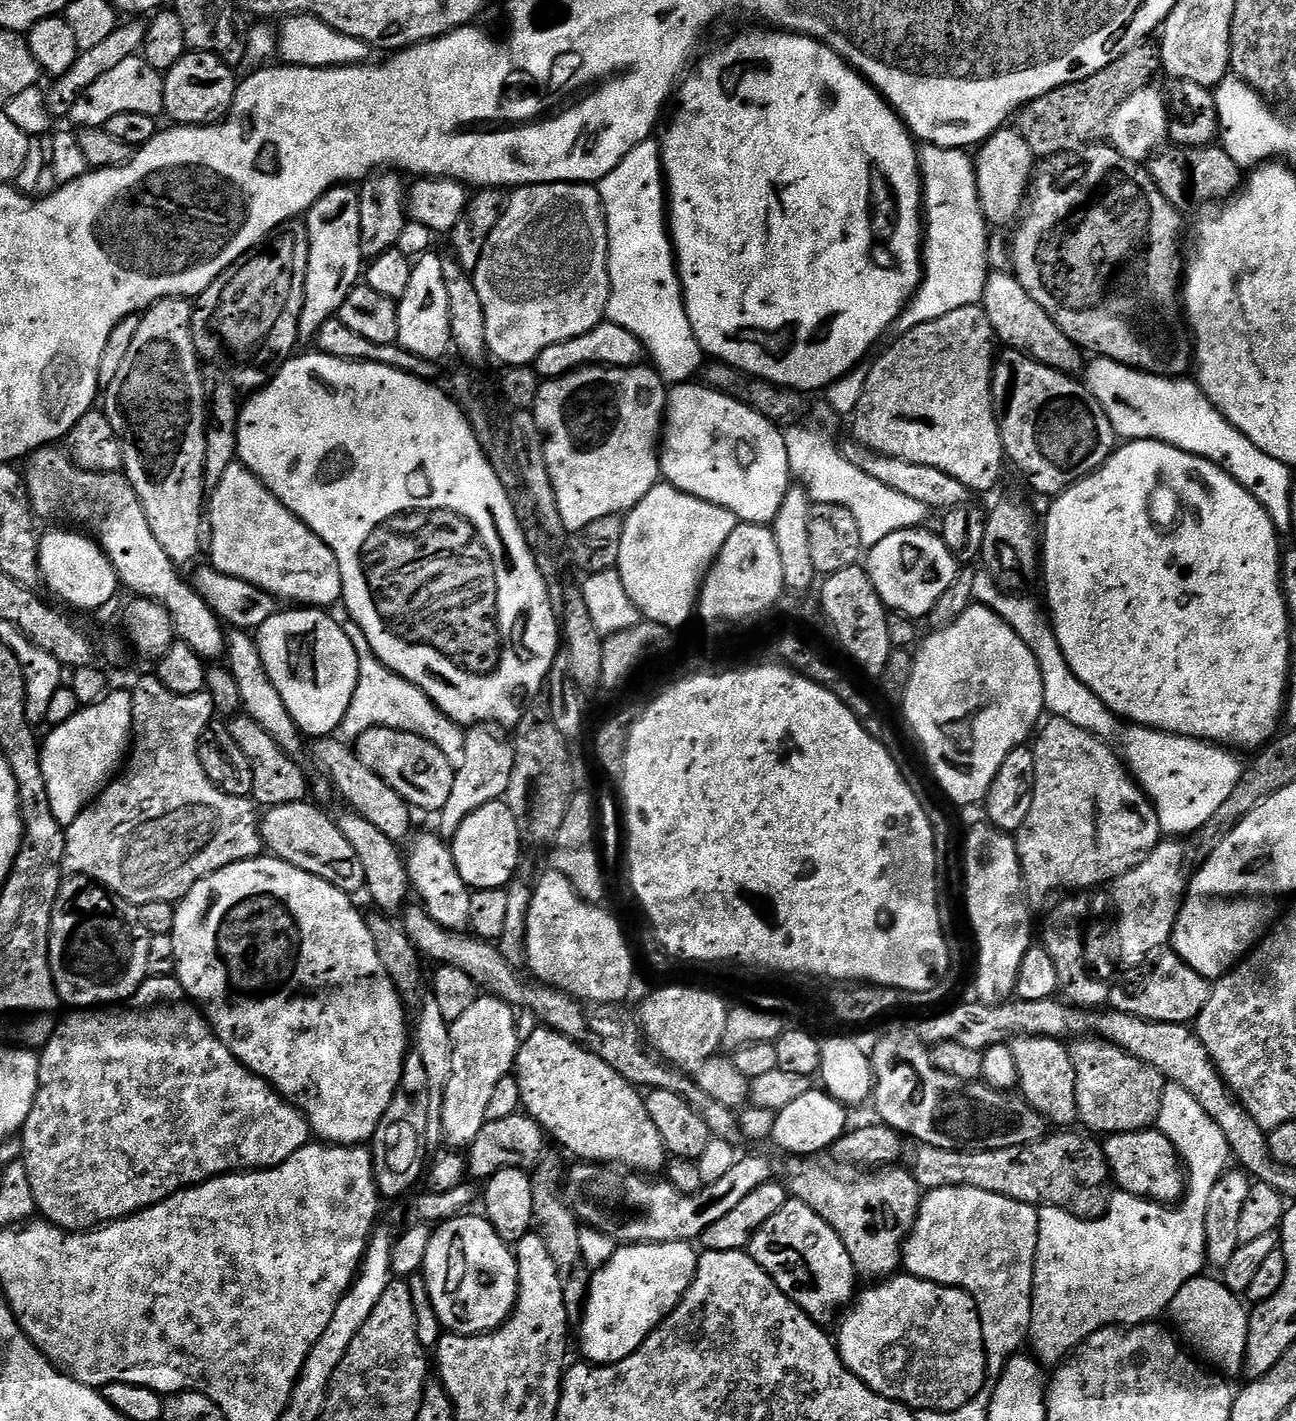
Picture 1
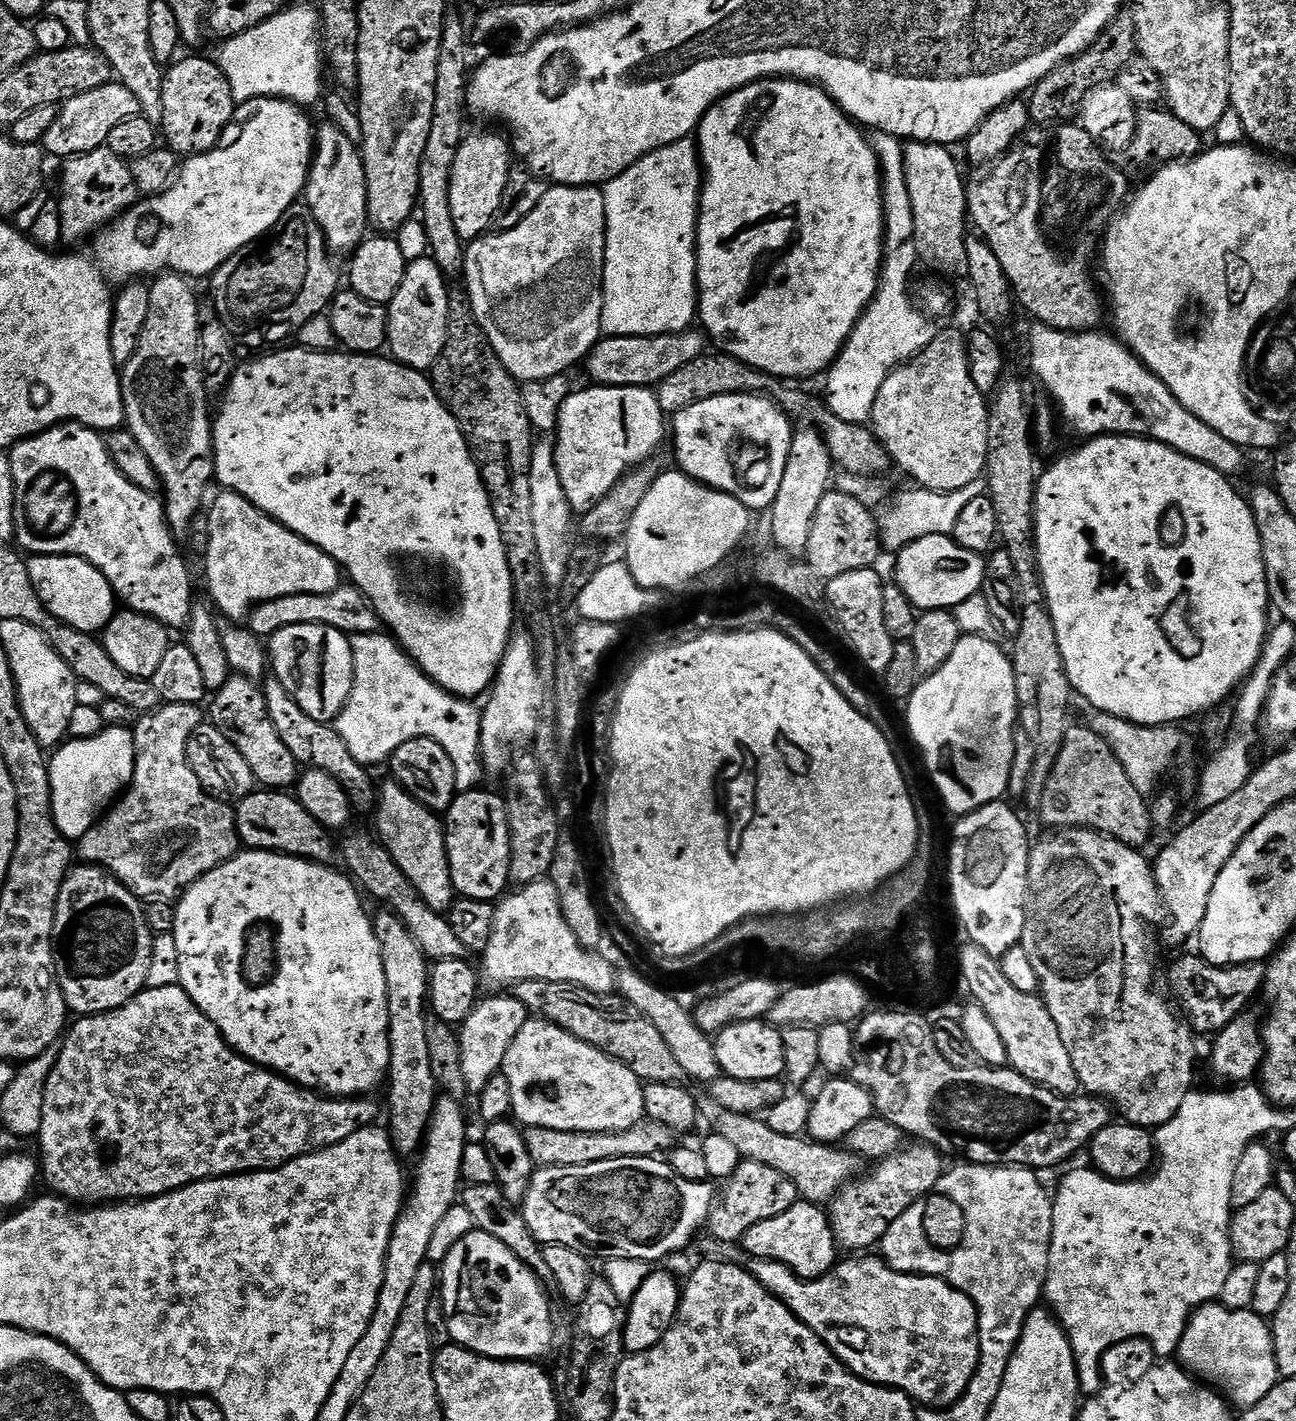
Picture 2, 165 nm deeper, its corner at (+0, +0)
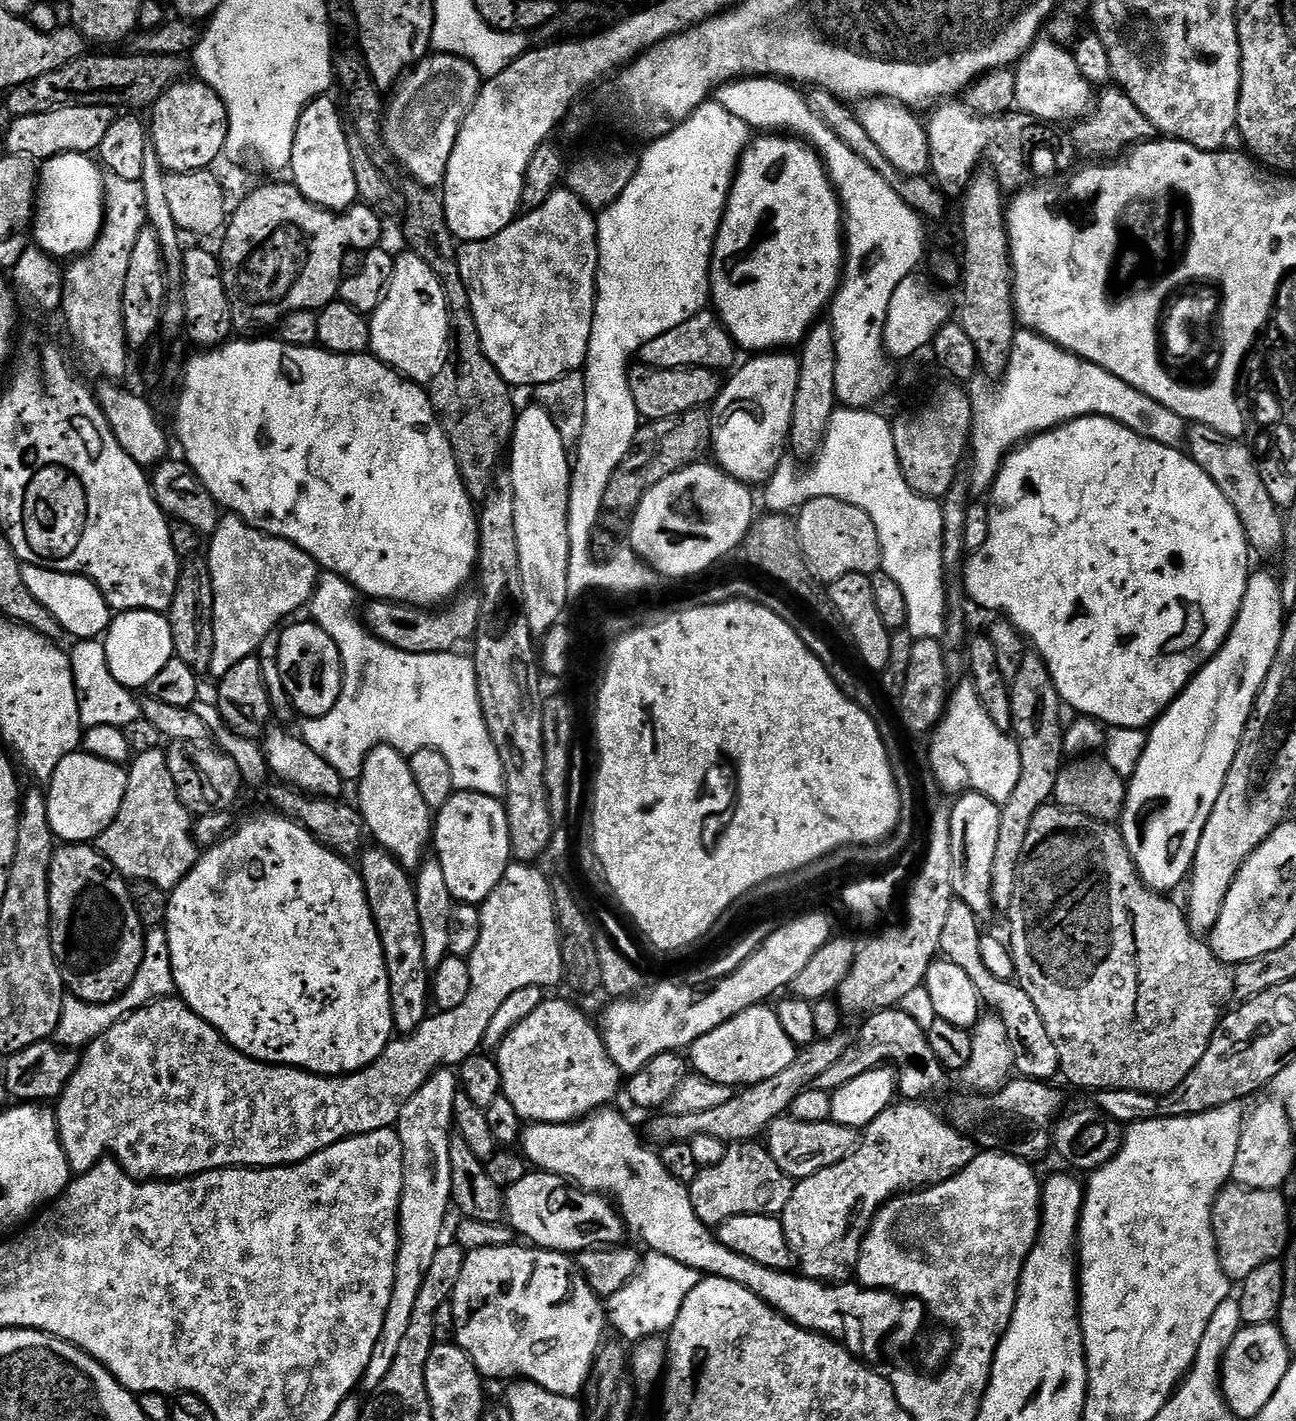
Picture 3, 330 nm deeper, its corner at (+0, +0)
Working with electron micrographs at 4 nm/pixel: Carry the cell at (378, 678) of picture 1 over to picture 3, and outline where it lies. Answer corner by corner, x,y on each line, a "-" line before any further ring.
337,572
319,573
314,596
317,601
332,600
321,606
318,623
338,646
344,681
334,710
298,728
306,746
326,758
346,782
359,781
370,750
380,744
394,746
406,757
427,748
438,750
450,762
456,792
503,797
502,758
482,714
475,659
456,650
410,654
382,642
348,609
344,600
357,599
358,593

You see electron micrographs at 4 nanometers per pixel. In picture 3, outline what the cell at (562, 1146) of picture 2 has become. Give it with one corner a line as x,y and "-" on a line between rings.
844,1034
818,1038
812,1044
799,1049
794,1062
790,1062
786,1070
774,1074
774,1078
766,1078
757,1084
747,1085
743,1090
737,1091
730,1098
730,1102
722,1106
714,1106
711,1110
702,1110
698,1114
674,1114
665,1111
663,1114
653,1115
656,1117
648,1124
647,1139
656,1146
690,1142
699,1136
718,1138
718,1142
722,1142
725,1146
759,1141
772,1123
791,1109
794,1098
798,1098
798,1094
802,1094
807,1088
811,1088
814,1078
820,1077
825,1070
830,1070
830,1066
834,1066
834,1062
842,1058
849,1043
849,1037
844,1037

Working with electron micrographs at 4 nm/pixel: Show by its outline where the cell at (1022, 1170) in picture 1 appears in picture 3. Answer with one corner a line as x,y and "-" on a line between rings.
791,1114
777,1118
766,1133
768,1156
774,1158
774,1162
778,1162
781,1170
796,1182
818,1174
818,1170
826,1170
826,1166
834,1166
842,1162
854,1151
857,1143
857,1129
834,1124
831,1120
798,1122

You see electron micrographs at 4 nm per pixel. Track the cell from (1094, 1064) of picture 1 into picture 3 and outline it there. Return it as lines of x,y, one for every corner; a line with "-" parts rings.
1055,802
1043,804
1034,814
1034,820
1030,822
1030,834
1026,834
1026,846
1022,846
1022,858
1018,862
1018,882
1014,882
1014,898
1006,913
1006,919
1012,923
1010,947
1016,967
1015,979
1020,989
1030,994
1030,1002
1034,1002
1038,1010
1046,1026
1046,1034
1050,1034
1050,1042
1054,1042
1054,1050
1058,1050
1062,1076
1080,1088
1117,1088
1149,1092
1151,1096
1158,1097
1174,1090
1174,1086
1183,1082
1186,1074
1190,1074
1190,1070
1194,1070
1194,1066
1202,1062
1202,1054
1206,1054
1206,1046
1222,1019
1222,1009
1225,1007
1223,1004
1228,999
1233,999
1233,969
1222,963
1212,953
1211,947
1190,930
1185,909
1181,905
1179,908
1174,901
1168,899
1172,898
1152,891
1140,881
1140,875
1136,873
1136,863
1130,858
1119,827
1103,820
1095,820
1073,808
1062,808

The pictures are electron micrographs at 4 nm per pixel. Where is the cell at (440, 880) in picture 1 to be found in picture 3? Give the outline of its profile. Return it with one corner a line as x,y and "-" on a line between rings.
380,744
370,750
358,787
360,789
354,800
366,822
371,839
379,847
385,848
403,868
419,868
426,859
424,847
427,844
429,847
434,840
434,812
426,806
426,798
422,798
418,791
414,774
410,774
408,757
394,750
394,746

